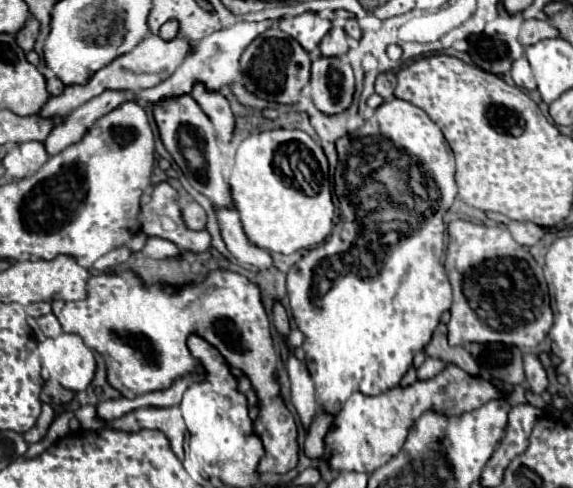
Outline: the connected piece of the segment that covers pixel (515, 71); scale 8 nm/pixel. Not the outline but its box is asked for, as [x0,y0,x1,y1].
[510,59,536,89]

